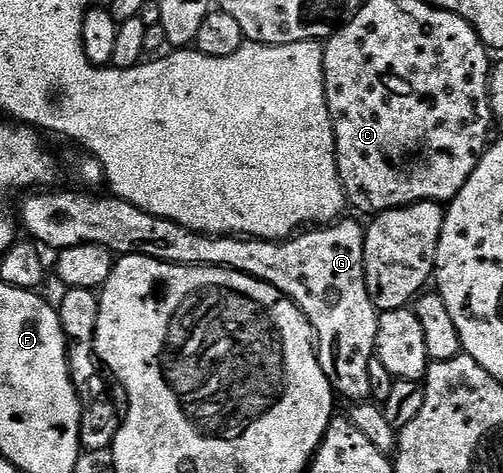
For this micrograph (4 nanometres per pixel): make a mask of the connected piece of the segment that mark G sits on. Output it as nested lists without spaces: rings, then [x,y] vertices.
[[[34,190],[25,197],[26,200],[22,204],[22,220],[20,216],[20,224],[26,227],[26,232],[31,241],[37,242],[43,249],[54,248],[53,250],[61,250],[68,246],[84,246],[85,244],[95,244],[96,246],[104,246],[108,251],[118,256],[147,256],[148,258],[156,258],[160,262],[168,262],[169,264],[187,264],[193,268],[199,266],[209,266],[212,268],[231,268],[234,272],[243,272],[249,276],[254,276],[258,280],[268,282],[276,290],[280,290],[285,296],[289,296],[297,308],[308,318],[308,322],[314,327],[314,338],[318,349],[318,361],[320,362],[320,370],[324,370],[324,374],[328,378],[328,382],[334,387],[335,393],[339,397],[342,396],[346,400],[350,400],[351,405],[365,404],[372,397],[372,374],[370,373],[370,363],[376,358],[376,330],[378,329],[379,311],[374,307],[372,298],[368,294],[368,286],[366,285],[366,271],[364,270],[364,242],[366,241],[366,229],[360,223],[354,220],[339,219],[337,222],[329,226],[318,226],[313,230],[303,231],[301,234],[295,234],[288,240],[255,240],[253,238],[243,238],[241,236],[203,236],[199,233],[188,230],[184,226],[180,226],[171,220],[165,220],[159,216],[148,214],[144,210],[140,210],[136,206],[132,206],[127,200],[119,200],[113,194],[106,194],[101,200],[98,196],[89,196],[89,191],[84,192],[50,192],[54,190]]]

